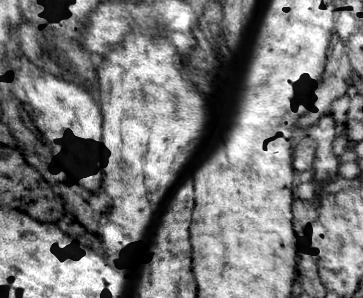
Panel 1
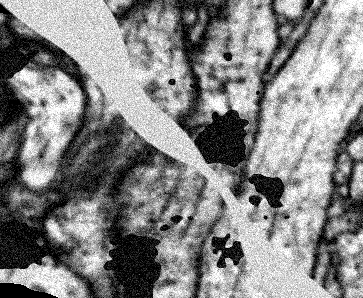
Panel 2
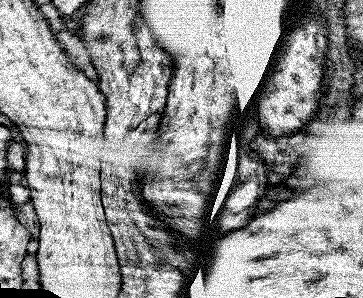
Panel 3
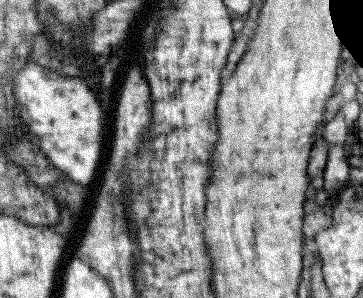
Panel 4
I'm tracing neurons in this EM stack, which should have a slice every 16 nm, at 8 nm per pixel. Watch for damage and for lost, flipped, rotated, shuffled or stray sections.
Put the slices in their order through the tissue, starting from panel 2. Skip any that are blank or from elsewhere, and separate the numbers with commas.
2, 4, 1, 3

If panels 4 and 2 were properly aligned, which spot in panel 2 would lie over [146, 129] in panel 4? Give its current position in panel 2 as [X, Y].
[189, 115]

